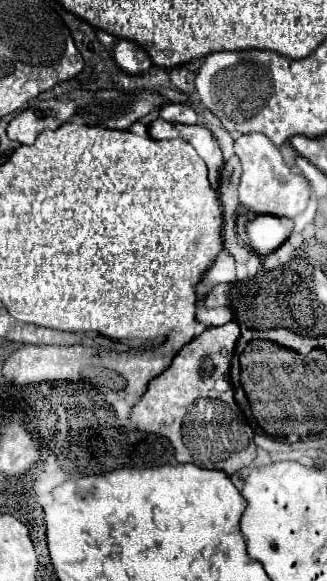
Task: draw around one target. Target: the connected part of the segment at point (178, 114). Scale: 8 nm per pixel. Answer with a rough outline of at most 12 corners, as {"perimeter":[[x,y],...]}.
{"perimeter":[[165,104],[159,116],[167,122],[197,124],[187,104]]}

